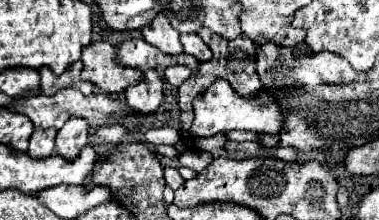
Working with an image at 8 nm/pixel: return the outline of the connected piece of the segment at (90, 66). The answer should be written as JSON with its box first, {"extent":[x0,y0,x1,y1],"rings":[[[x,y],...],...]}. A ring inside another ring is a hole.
{"extent":[81,41,143,95],"rings":[[[107,41],[92,42],[82,49],[81,61],[83,69],[82,81],[91,81],[95,87],[105,91],[107,95],[123,93],[129,87],[137,85],[143,79],[141,69],[125,67],[115,63],[117,51]]]}

